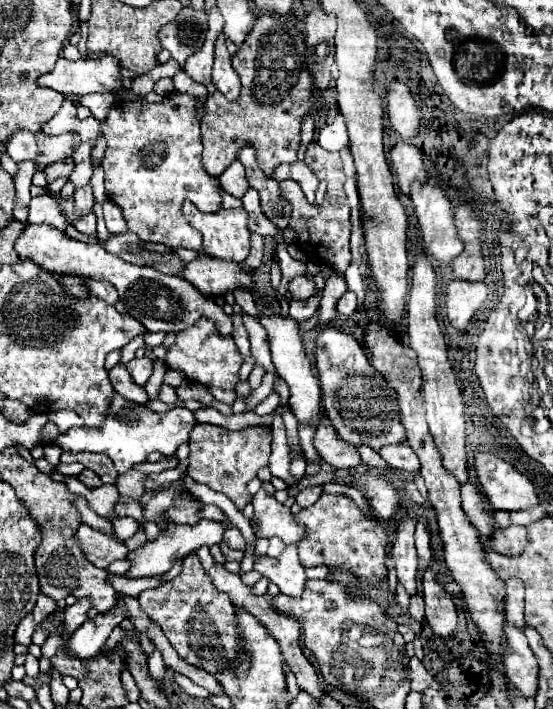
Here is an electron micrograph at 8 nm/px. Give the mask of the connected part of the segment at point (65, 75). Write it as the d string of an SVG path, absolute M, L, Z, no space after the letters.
M111 55L101 59L59 59L53 71L41 75L37 85L51 87L65 97L87 93L111 93L121 87L119 61Z

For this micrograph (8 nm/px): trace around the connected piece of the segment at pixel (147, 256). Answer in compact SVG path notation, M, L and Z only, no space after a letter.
M131 231L119 233L119 235L111 235L109 241L105 243L105 249L109 253L119 255L121 259L125 259L129 263L149 265L149 267L155 267L161 273L179 275L181 267L183 267L183 261L167 245L141 241Z

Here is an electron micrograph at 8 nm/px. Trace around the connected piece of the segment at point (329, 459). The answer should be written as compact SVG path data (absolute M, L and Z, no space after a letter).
M331 425L317 427L313 445L315 445L317 453L323 457L323 461L337 467L337 469L353 469L361 463L357 449L351 443L337 437L337 433L333 431Z

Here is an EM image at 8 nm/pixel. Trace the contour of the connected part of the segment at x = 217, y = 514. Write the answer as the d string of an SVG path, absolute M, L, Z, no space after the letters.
M201 503L199 517L207 517L207 519L213 519L213 521L223 521L223 523L225 523L225 515L223 515L223 511L221 511L217 505Z

